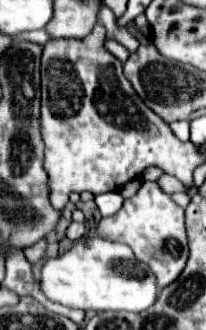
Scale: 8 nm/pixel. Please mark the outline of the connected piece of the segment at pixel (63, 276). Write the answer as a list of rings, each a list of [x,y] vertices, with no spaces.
[[[90,229],[90,247],[84,241],[76,241],[64,255],[46,259],[40,271],[42,293],[56,303],[84,311],[144,311],[154,305],[160,287],[154,283],[154,275],[146,263],[140,263],[130,247],[108,239],[98,239]]]

